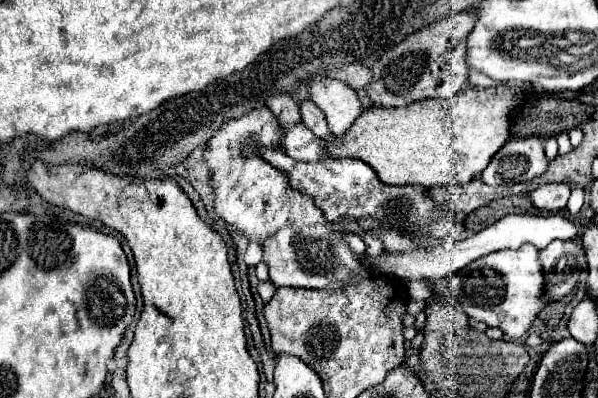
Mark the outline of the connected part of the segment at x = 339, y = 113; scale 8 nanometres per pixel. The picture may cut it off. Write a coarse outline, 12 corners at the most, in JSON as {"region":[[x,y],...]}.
{"region":[[323,78],[309,88],[335,136],[363,112],[357,92]]}

